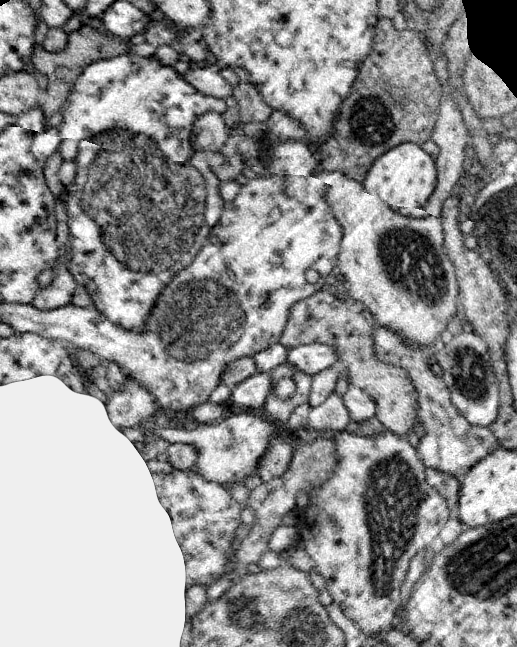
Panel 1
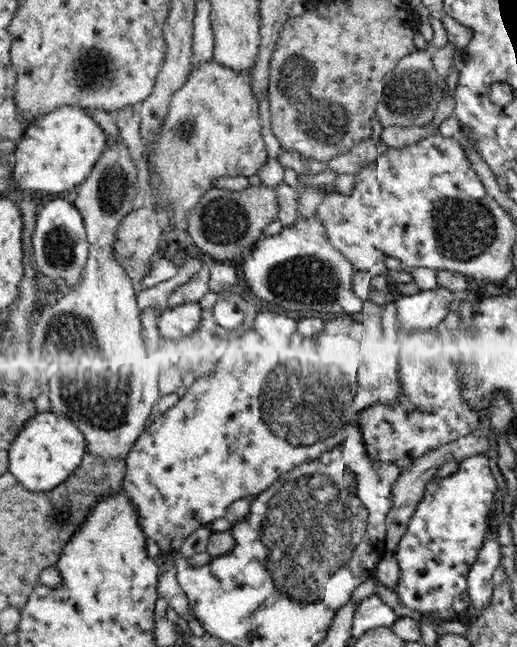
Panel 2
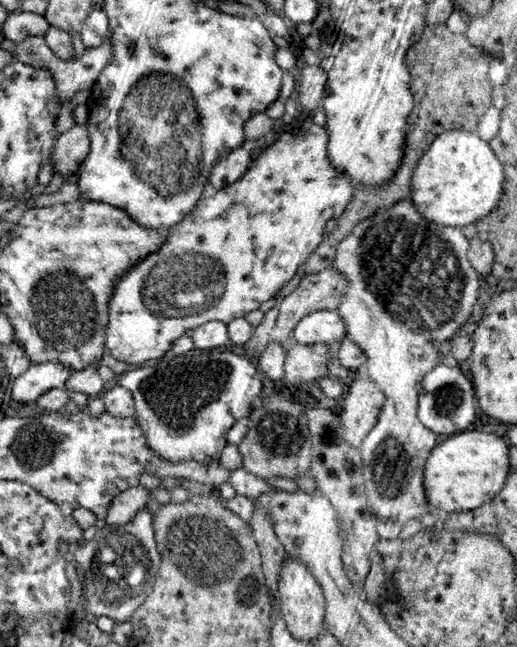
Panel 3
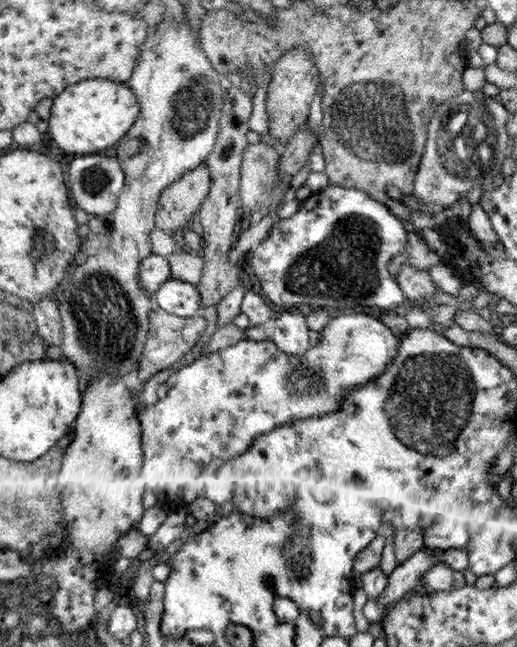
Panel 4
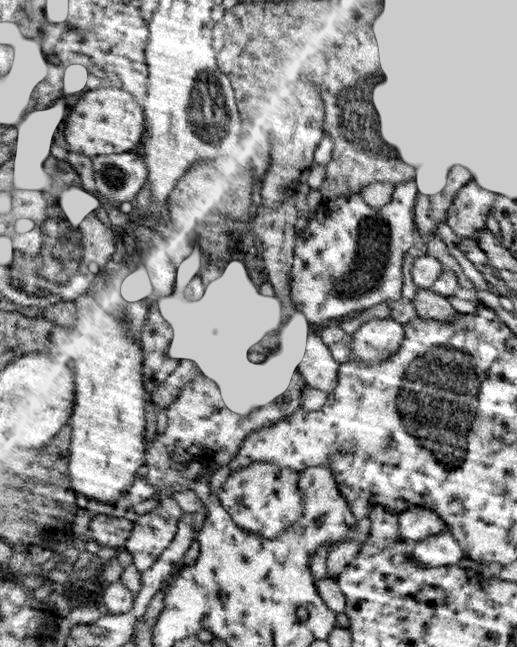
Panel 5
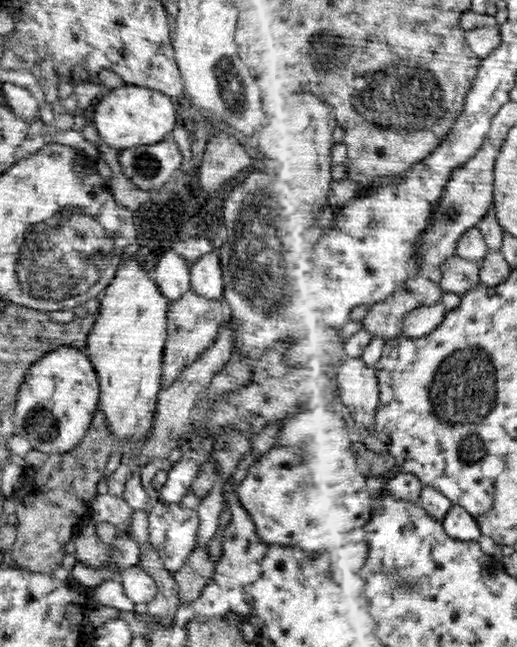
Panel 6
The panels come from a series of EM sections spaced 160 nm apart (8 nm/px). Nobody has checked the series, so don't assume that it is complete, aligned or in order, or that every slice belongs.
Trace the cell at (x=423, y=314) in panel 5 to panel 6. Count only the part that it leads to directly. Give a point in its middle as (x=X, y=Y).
(x=460, y=277)

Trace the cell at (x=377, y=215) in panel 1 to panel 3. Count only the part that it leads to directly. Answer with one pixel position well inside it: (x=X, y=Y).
(x=411, y=291)

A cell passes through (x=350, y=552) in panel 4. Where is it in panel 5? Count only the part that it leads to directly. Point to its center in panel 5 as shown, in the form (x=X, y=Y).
(x=248, y=591)

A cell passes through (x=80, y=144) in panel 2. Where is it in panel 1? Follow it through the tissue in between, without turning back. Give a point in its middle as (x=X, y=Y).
(x=500, y=486)

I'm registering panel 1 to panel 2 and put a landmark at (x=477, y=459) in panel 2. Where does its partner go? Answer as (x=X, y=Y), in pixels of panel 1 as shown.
(x=4, y=305)

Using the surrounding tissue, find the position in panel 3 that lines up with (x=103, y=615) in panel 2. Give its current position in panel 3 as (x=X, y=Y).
(x=364, y=39)

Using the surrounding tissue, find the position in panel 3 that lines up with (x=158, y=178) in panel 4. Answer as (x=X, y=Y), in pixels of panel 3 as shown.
(x=391, y=431)

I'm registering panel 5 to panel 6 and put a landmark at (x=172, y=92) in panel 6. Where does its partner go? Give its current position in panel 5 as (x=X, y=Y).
(x=141, y=100)

